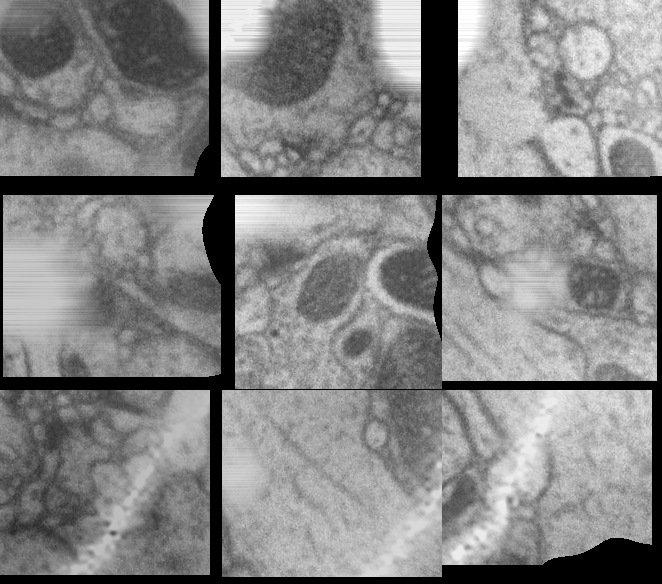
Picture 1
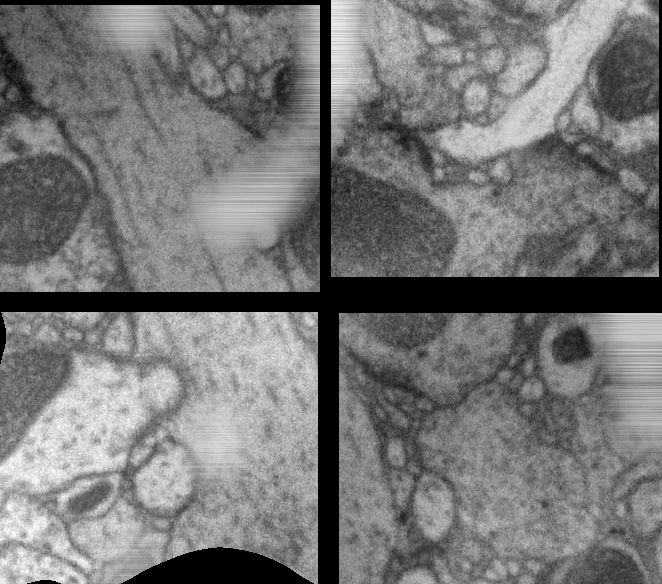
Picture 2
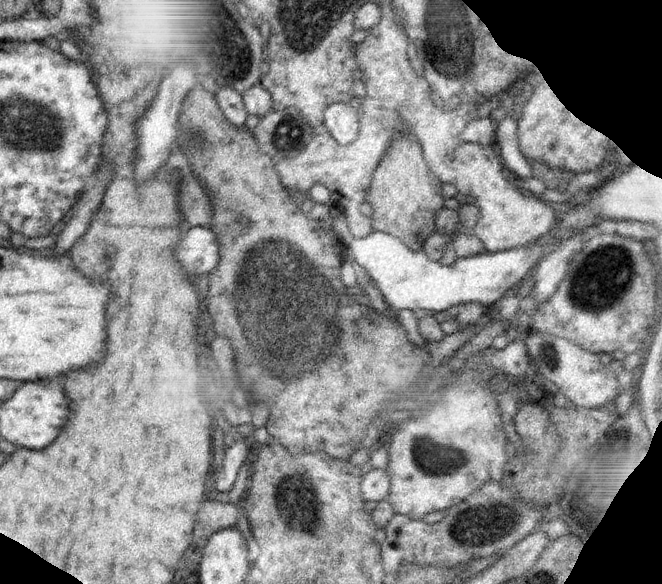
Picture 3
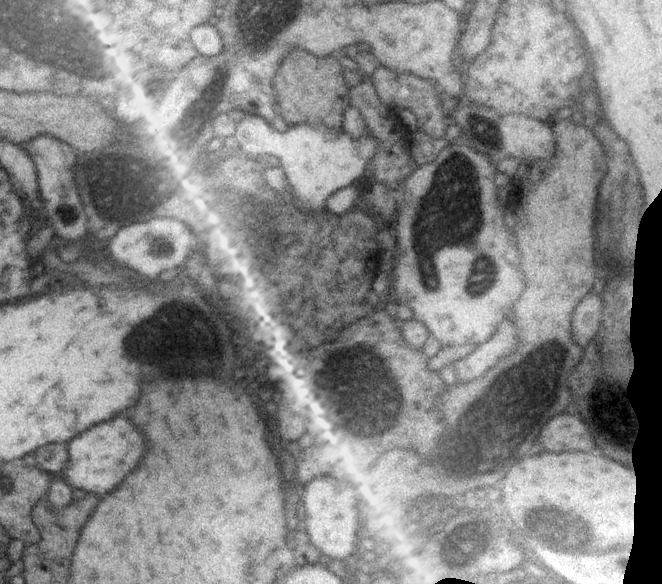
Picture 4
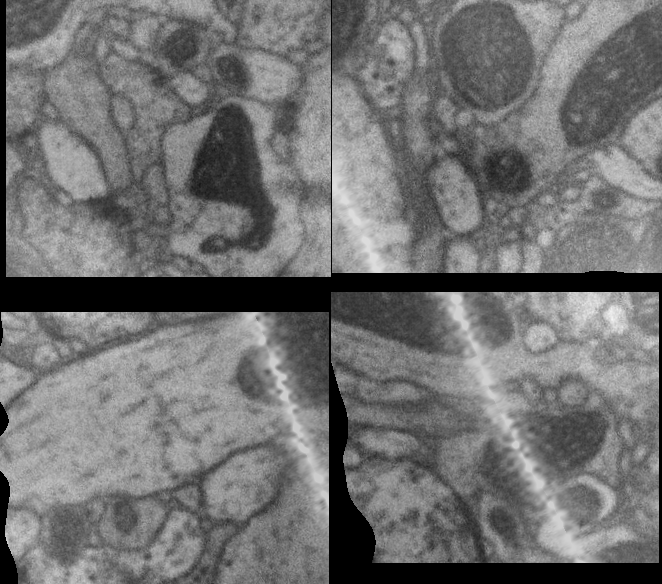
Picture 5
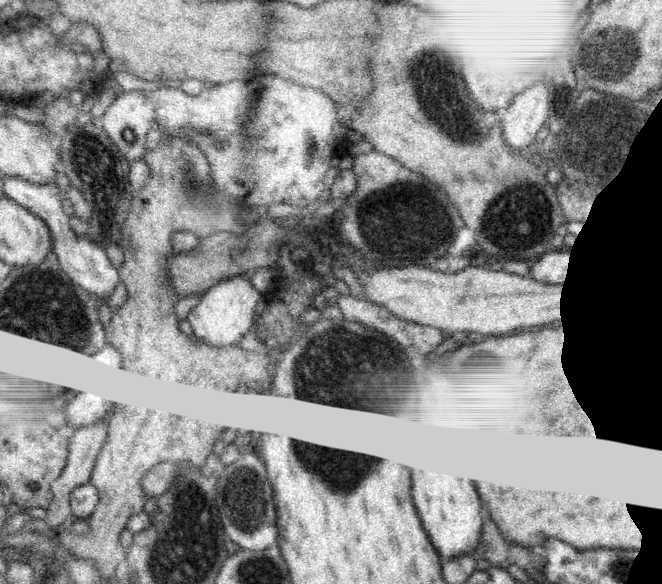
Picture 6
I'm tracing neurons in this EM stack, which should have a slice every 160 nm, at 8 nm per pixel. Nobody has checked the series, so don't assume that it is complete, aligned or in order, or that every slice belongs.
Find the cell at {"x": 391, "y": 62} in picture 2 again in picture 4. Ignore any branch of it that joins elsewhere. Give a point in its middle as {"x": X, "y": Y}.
{"x": 308, "y": 90}

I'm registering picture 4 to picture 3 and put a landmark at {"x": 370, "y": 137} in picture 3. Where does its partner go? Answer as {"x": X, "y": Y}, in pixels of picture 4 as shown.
{"x": 245, "y": 41}

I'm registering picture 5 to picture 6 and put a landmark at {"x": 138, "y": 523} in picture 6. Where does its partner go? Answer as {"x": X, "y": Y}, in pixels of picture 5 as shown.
{"x": 527, "y": 399}

